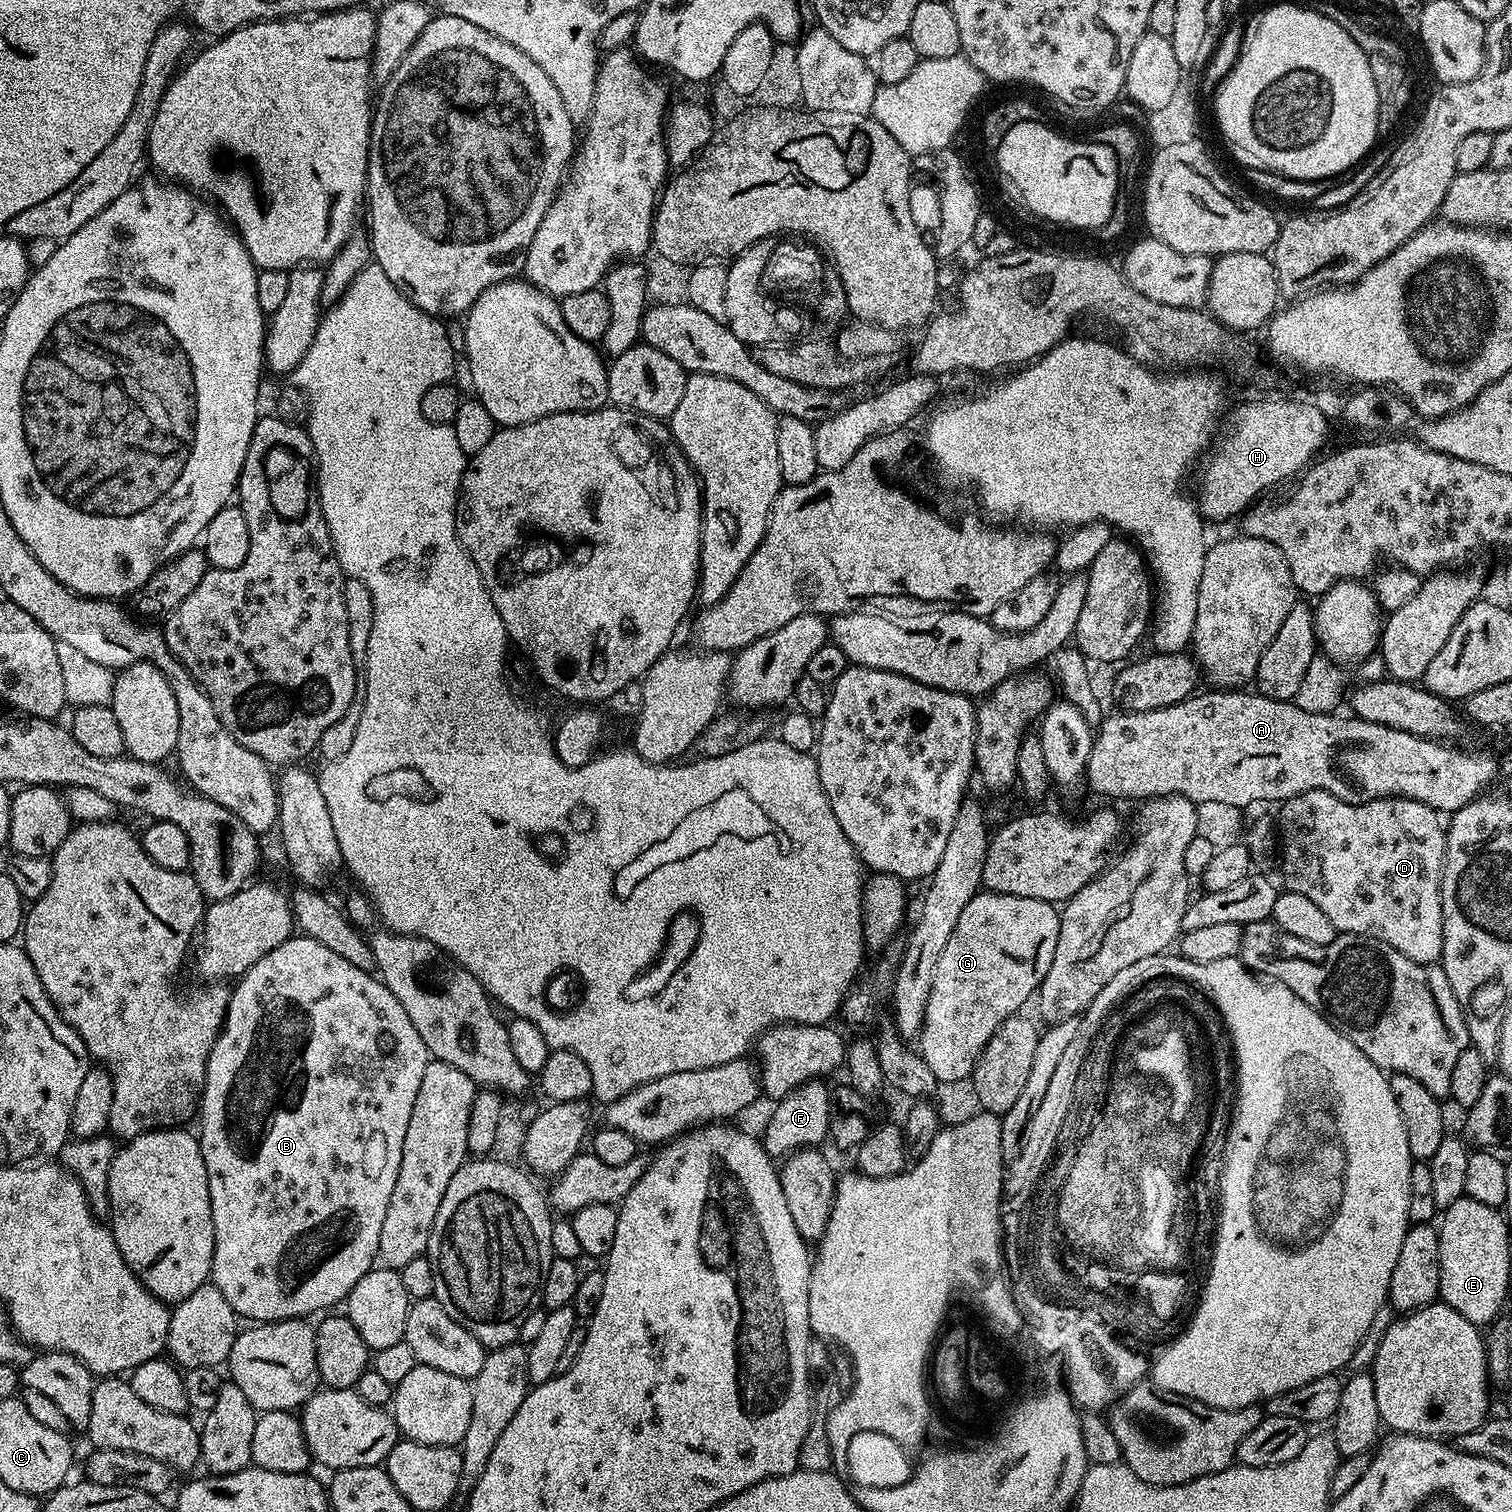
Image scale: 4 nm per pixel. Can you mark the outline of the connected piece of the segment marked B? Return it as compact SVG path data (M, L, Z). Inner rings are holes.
M293 934L289 940L282 942L270 954L258 958L250 970L235 981L236 989L231 989L228 997L228 1013L224 1019L224 1027L220 1029L220 1037L214 1042L210 1050L210 1058L206 1066L206 1078L204 1079L204 1095L200 1098L198 1109L198 1121L200 1120L200 1132L198 1139L202 1158L206 1162L206 1178L210 1186L210 1206L214 1218L214 1258L212 1259L212 1275L210 1282L218 1290L222 1290L222 1298L230 1302L230 1306L236 1312L237 1317L248 1319L248 1322L271 1322L274 1320L295 1320L297 1318L311 1317L311 1312L323 1313L332 1310L336 1303L347 1301L350 1290L367 1272L372 1271L378 1260L378 1238L382 1235L382 1222L386 1219L386 1206L390 1206L390 1194L394 1191L394 1182L398 1182L398 1166L402 1166L402 1142L406 1142L406 1126L410 1126L410 1114L414 1111L414 1098L418 1098L418 1086L422 1086L422 1074L426 1074L426 1066L429 1062L428 1051L418 1038L418 1030L414 1030L414 1022L402 1010L402 1002L390 994L390 990L369 969L354 966L354 962L346 962L339 954L334 954L330 946L322 946L314 938L303 934Z

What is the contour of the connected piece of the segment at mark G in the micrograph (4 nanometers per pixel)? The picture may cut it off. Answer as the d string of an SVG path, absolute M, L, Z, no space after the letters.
M981 890L966 910L962 910L958 926L954 926L954 934L950 934L950 942L946 942L946 950L942 950L942 958L938 958L938 970L934 974L934 986L930 986L930 1000L926 1002L926 1016L918 1041L918 1053L939 1082L969 1079L977 1058L998 1026L1017 1015L1031 996L1033 999L1046 978L1046 970L1050 970L1050 962L1054 962L1054 946L1058 946L1060 912L1052 908L1055 907L1047 900Z

